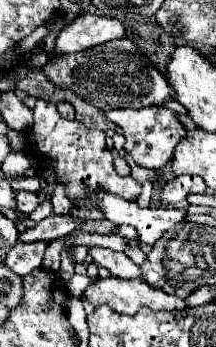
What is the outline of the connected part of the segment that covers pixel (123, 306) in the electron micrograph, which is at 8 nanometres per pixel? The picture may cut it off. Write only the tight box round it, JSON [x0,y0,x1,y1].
[82,278,186,314]

